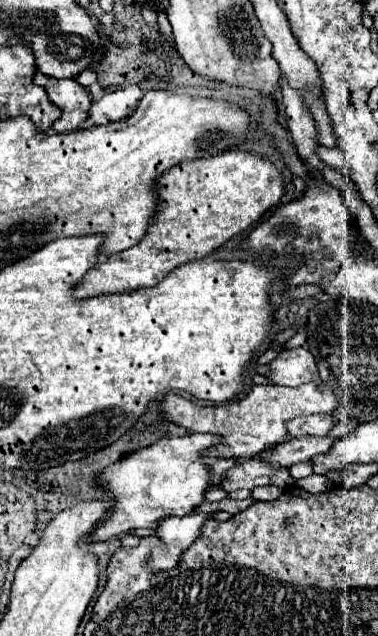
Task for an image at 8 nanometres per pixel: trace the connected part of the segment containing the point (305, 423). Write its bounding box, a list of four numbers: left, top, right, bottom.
[287,415,333,437]

